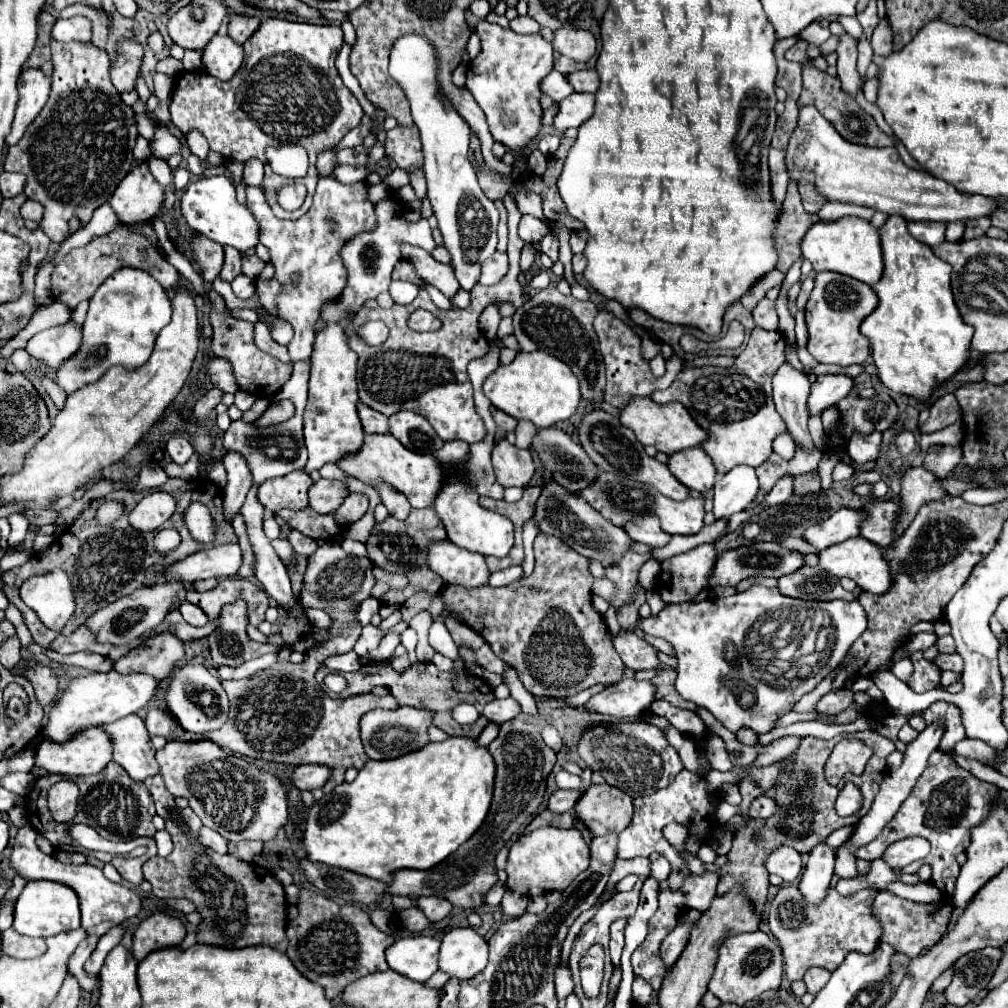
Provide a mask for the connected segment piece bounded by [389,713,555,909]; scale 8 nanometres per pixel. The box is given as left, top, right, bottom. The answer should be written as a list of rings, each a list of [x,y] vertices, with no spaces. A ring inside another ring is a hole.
[[[523,713],[501,725],[497,739],[487,747],[497,765],[495,793],[487,819],[467,843],[463,843],[437,867],[429,871],[397,871],[393,875],[393,883],[389,885],[389,895],[405,895],[411,899],[419,899],[421,895],[435,895],[461,909],[477,909],[485,903],[487,891],[497,883],[497,851],[511,839],[511,835],[519,833],[525,827],[525,823],[537,813],[543,801],[547,775],[555,765],[555,751],[549,749],[541,739],[541,729],[545,725],[549,725],[547,717],[529,717]]]

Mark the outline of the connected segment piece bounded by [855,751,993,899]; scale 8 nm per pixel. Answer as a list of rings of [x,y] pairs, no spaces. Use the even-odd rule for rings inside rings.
[[[933,751],[929,757],[927,769],[917,779],[913,791],[903,801],[897,815],[883,827],[883,831],[881,831],[881,835],[877,835],[877,839],[859,847],[855,851],[855,857],[873,861],[873,859],[881,857],[881,853],[897,839],[921,835],[931,843],[931,853],[925,859],[915,861],[909,867],[905,867],[905,873],[915,873],[923,863],[931,865],[931,871],[933,871],[931,883],[943,893],[945,899],[949,899],[955,891],[955,879],[959,875],[959,865],[955,861],[955,855],[963,853],[969,847],[969,829],[975,827],[977,823],[981,823],[981,819],[985,819],[985,805],[989,803],[987,801],[989,787],[993,787],[993,785],[991,783],[987,785],[987,783],[979,781],[977,777],[973,777],[969,771],[955,765],[951,761],[951,757],[947,757],[945,753]]]

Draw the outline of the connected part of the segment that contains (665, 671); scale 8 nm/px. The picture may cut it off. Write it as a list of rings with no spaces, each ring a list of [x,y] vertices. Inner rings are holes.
[[[659,667],[657,669],[657,675],[651,679],[651,683],[653,683],[653,687],[655,687],[655,697],[657,699],[665,699],[665,701],[669,701],[671,705],[677,705],[677,707],[681,707],[681,709],[691,709],[691,711],[697,711],[697,707],[693,705],[693,703],[689,703],[689,701],[685,701],[685,699],[681,699],[679,695],[677,695],[677,691],[675,691],[675,677],[677,677],[677,673],[675,673],[675,669],[669,669],[669,667]]]

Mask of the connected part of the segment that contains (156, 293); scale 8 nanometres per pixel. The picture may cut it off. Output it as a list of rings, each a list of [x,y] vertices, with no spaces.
[[[123,267],[115,271],[91,297],[87,319],[83,323],[83,345],[77,355],[59,369],[57,385],[69,395],[79,387],[95,383],[113,365],[137,369],[149,359],[157,333],[169,321],[171,301],[161,283],[141,269]]]

